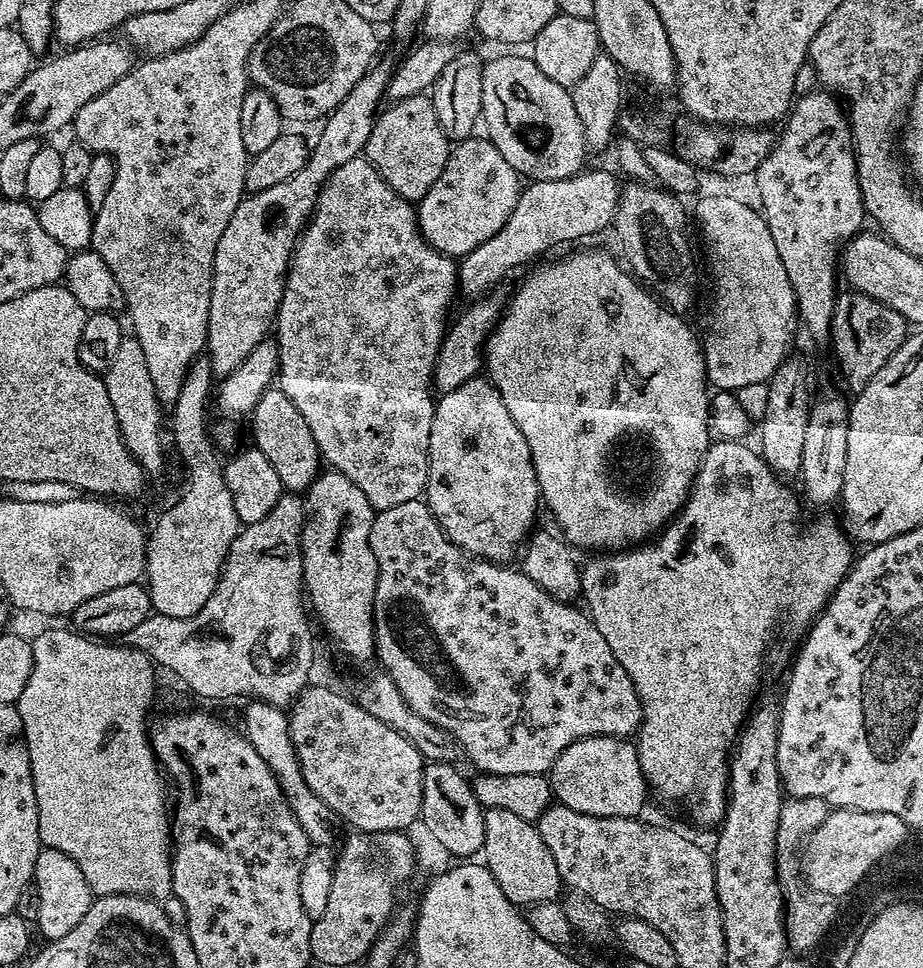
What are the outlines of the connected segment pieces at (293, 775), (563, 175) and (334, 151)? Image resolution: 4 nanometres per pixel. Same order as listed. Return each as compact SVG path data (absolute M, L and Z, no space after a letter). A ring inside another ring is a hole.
M255 698L249 699L245 704L248 705L244 708L242 731L258 750L258 754L262 754L262 760L270 766L294 818L298 818L298 824L302 826L302 830L306 830L313 845L330 843L336 836L338 817L330 810L330 806L326 806L326 802L322 802L322 798L318 798L318 794L314 794L314 790L310 790L310 786L306 786L306 778L302 778L302 770L288 729L288 712Z
M496 56L485 63L482 74L483 123L492 129L487 139L498 146L498 154L529 181L565 180L585 167L584 131L574 110L572 93L538 70L527 56Z
M369 68L354 90L350 90L344 101L319 125L320 137L311 145L306 166L290 174L286 182L270 186L270 190L245 195L238 210L234 210L234 218L230 218L226 230L222 230L212 263L206 345L206 355L217 377L230 375L246 354L269 335L284 297L288 265L292 263L296 241L312 219L320 191L332 177L333 170L346 166L346 162L363 153L378 115L376 103L385 99L389 77L388 68Z

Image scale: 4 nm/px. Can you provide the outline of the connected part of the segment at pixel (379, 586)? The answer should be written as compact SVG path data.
M418 499L418 500L411 500L411 501L410 501L410 502L402 502L402 503L401 503L401 504L399 504L399 506L390 506L390 507L389 507L389 508L381 508L381 509L379 509L379 511L377 511L377 512L376 512L376 513L375 513L375 515L373 515L373 517L372 517L372 529L371 529L371 530L370 530L370 550L374 550L374 558L375 558L375 559L376 559L376 561L377 561L377 562L378 562L378 582L377 582L377 583L376 583L376 589L375 589L375 590L374 590L374 606L373 606L373 607L372 607L372 617L373 617L373 618L374 618L374 626L375 626L375 627L376 627L376 651L375 651L375 655L376 655L376 656L377 656L377 657L378 657L378 660L379 660L379 656L380 656L380 664L381 664L381 666L382 666L382 667L384 667L384 668L381 668L381 669L383 669L383 671L384 671L384 672L385 672L385 673L386 673L386 675L387 675L387 676L389 676L389 678L391 678L391 680L392 680L392 681L393 681L393 682L395 682L395 683L396 683L396 685L397 685L397 686L398 686L398 690L399 690L399 691L400 691L400 693L401 693L401 694L402 694L402 698L406 698L406 702L407 702L407 703L408 703L408 705L409 705L409 706L410 706L410 707L411 707L411 708L412 708L412 709L414 709L414 711L416 711L416 712L417 712L417 713L418 713L418 715L420 715L420 717L422 717L422 719L423 719L423 720L428 720L428 721L430 721L430 722L431 722L431 724L436 724L436 725L437 725L437 726L439 726L439 727L440 727L440 729L441 729L441 730L443 730L443 732L446 732L446 733L448 733L448 735L449 735L449 736L451 736L451 737L452 737L452 739L453 739L453 740L455 740L455 741L456 741L456 743L457 743L457 745L459 745L459 747L460 747L460 748L461 748L461 749L462 749L462 752L463 752L463 755L464 755L464 752L465 752L465 754L466 754L466 755L468 755L468 760L469 760L469 762L470 762L470 763L472 763L472 764L473 764L473 766L474 766L474 767L476 767L476 768L477 768L477 769L476 769L476 770L475 770L475 771L476 771L476 772L477 772L477 773L480 773L480 774L487 774L487 775L490 775L490 776L497 776L497 775L498 775L498 774L538 774L538 775L539 775L539 776L543 776L543 775L545 775L545 774L548 774L548 773L551 773L551 770L552 770L552 763L554 763L554 761L555 761L555 760L556 760L556 759L557 759L557 758L558 758L558 754L562 754L562 750L566 750L566 746L570 746L570 745L571 745L571 744L573 744L573 743L574 743L574 742L578 742L578 741L579 741L579 740L581 740L581 739L582 739L582 738L586 738L586 737L587 737L587 736L618 736L618 737L621 737L621 738L628 738L628 737L631 737L631 736L632 736L632 735L633 735L633 733L635 733L635 732L636 732L636 731L637 731L637 729L639 729L639 727L640 727L640 721L641 721L641 719L642 719L642 713L641 713L641 711L640 711L640 696L639 696L639 694L637 694L637 692L636 692L636 687L635 687L635 686L634 686L634 682L633 682L633 681L632 681L632 679L631 679L631 678L630 678L630 674L626 674L626 670L625 670L625 669L624 669L624 668L623 668L623 667L622 667L622 665L621 665L621 664L620 664L620 663L619 663L619 662L618 662L618 658L614 658L614 650L610 650L610 646L606 646L606 638L602 638L602 634L598 634L598 630L597 630L597 629L596 629L596 627L595 627L595 626L593 626L593 624L592 624L592 621L591 621L591 619L589 619L589 617L588 617L588 616L587 616L587 615L585 615L585 613L584 613L584 612L583 612L583 611L581 611L581 609L580 609L580 612L581 612L581 613L580 613L580 612L579 612L579 610L578 610L578 609L576 609L576 608L572 608L572 607L576 607L576 606L573 606L573 605L572 605L572 604L571 604L571 603L568 603L568 602L565 602L565 601L562 601L562 600L557 600L557 599L556 599L556 597L555 597L555 596L552 596L552 595L550 595L550 593L549 593L549 592L547 592L547 591L546 591L546 590L542 590L542 589L541 589L541 588L540 588L540 587L539 587L539 586L538 586L538 585L536 585L536 583L534 583L534 581L532 581L532 580L531 580L531 579L530 579L530 578L529 578L529 576L528 576L528 575L527 575L527 574L525 574L525 572L523 572L523 571L522 571L522 570L521 570L521 569L520 569L520 568L519 568L519 567L516 567L516 568L508 568L508 567L512 567L512 566L505 566L505 565L504 565L504 564L503 564L503 563L500 563L500 562L493 562L493 561L490 561L490 560L481 560L481 559L480 559L480 557L479 557L479 556L471 556L471 554L469 554L469 552L465 552L465 551L464 551L464 549L462 549L462 548L460 548L460 547L459 547L459 546L457 546L457 545L456 545L456 543L455 543L455 542L453 542L453 540L452 540L452 539L451 539L451 538L450 538L450 537L448 537L448 536L447 536L447 534L446 534L446 533L444 533L444 531L443 531L443 530L442 530L442 526L441 526L441 525L440 525L440 524L439 524L439 523L438 523L438 522L437 522L437 520L436 520L436 519L435 519L435 518L434 518L434 514L433 514L433 513L432 513L432 512L431 512L431 510L429 510L429 509L428 509L428 505L427 505L427 503L425 503L425 501L424 501L424 500L423 500L423 499Z

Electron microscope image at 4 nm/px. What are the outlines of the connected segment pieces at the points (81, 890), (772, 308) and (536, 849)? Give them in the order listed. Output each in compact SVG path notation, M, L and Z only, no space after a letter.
M41 847L38 854L38 862L34 862L34 874L32 884L38 890L38 918L34 921L35 927L40 927L40 932L45 937L45 941L51 942L58 938L66 938L82 918L86 918L86 910L90 910L94 893L90 890L90 882L86 882L86 874L78 870L78 862L70 858L70 854L62 854L62 850Z
M704 196L696 204L694 220L700 223L700 232L704 235L704 248L708 251L708 260L712 263L712 309L708 312L708 329L702 332L702 351L704 353L704 372L707 374L713 389L721 392L739 393L739 388L752 388L755 384L767 385L774 370L780 368L782 361L789 355L788 343L792 340L796 328L798 332L798 313L796 295L790 286L790 278L786 274L786 266L782 266L782 258L778 258L778 246L774 246L774 238L770 238L770 230L766 226L763 215L755 207L743 204L736 196Z
M489 808L484 813L485 820L485 842L482 851L482 863L485 868L494 874L494 882L502 886L502 894L510 898L510 902L517 906L531 906L541 904L547 900L556 900L559 897L562 881L558 874L558 865L554 862L554 854L542 842L542 834L536 829L535 823L526 818L518 818L511 810L500 810Z

